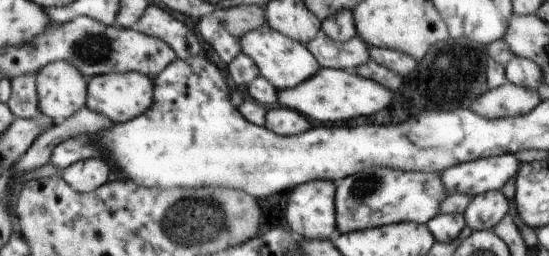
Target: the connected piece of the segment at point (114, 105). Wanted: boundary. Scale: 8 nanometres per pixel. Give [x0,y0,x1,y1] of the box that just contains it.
[85,73,155,124]

